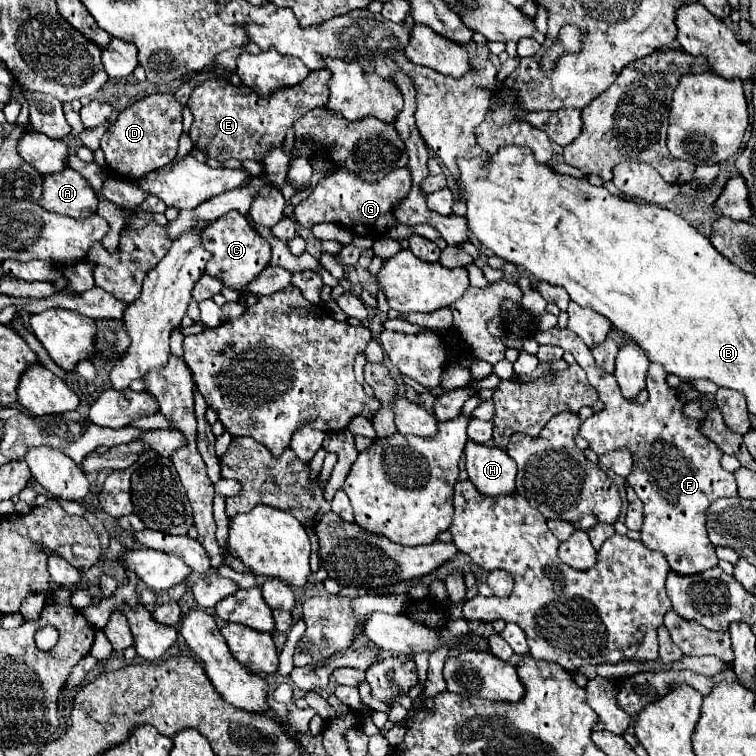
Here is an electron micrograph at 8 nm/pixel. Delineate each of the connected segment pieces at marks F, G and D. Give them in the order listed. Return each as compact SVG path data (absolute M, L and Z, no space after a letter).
M552 328L538 332L534 338L538 344L552 344L570 350L576 362L586 370L588 382L598 390L604 410L584 420L580 428L580 436L590 442L590 448L596 454L606 454L616 448L628 448L634 454L634 470L626 480L644 504L644 526L640 530L642 542L650 550L664 552L670 568L678 574L698 574L714 568L718 558L706 532L706 508L718 498L738 496L736 480L734 474L720 466L722 450L700 432L702 420L684 416L682 408L688 400L680 398L680 388L668 386L662 364L650 364L646 376L646 388L650 394L648 402L632 404L620 398L614 374L602 372L602 368L594 364L588 346L582 344L574 332Z
M336 168L332 174L324 176L316 184L314 192L302 204L294 208L294 220L302 228L312 228L314 224L320 222L332 222L346 228L354 236L382 238L388 232L388 228L396 224L396 218L392 214L394 198L398 198L398 202L404 200L410 188L412 188L412 180L408 168L398 168L374 184L366 180L358 180L358 176L354 176L354 172L350 172L348 168Z
M172 94L146 96L118 114L118 120L102 136L100 148L106 156L108 170L128 178L140 180L156 168L164 168L172 162L178 150L178 138L182 134L182 104Z

